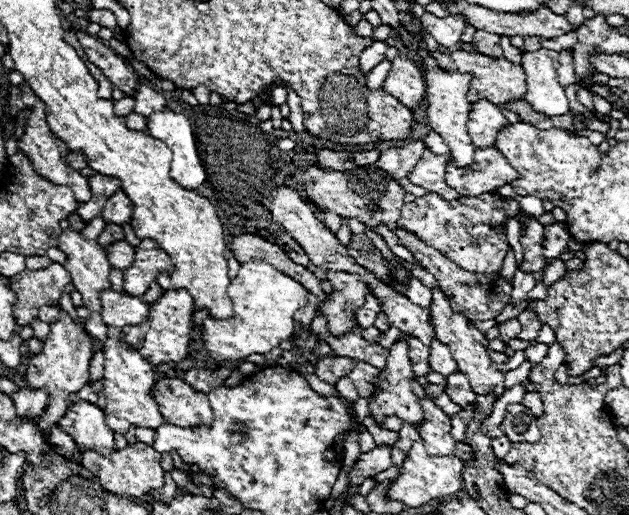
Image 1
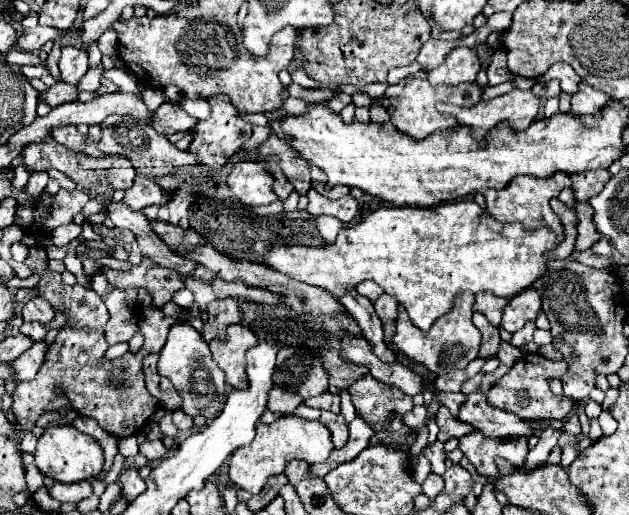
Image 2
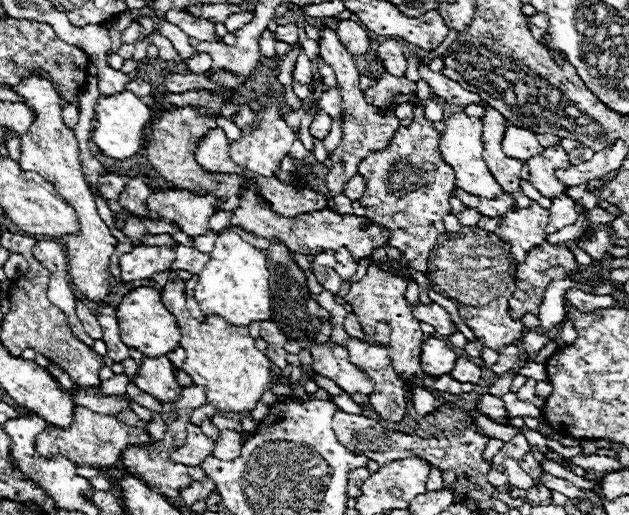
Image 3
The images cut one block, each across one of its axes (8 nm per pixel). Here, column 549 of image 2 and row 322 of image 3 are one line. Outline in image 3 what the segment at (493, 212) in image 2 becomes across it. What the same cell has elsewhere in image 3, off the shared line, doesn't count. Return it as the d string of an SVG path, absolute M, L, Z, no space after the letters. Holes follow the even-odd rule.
M170 280L162 290L162 302L176 316L180 326L180 346L186 350L182 370L188 372L196 386L206 386L206 400L220 412L252 412L260 396L270 388L270 360L254 346L246 326L230 326L214 314L204 322L192 318L186 310L186 280Z

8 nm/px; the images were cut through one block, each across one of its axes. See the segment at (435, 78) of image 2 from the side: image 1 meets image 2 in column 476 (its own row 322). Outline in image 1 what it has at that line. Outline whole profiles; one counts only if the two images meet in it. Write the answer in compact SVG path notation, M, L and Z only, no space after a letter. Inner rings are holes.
M62 310L58 322L50 324L50 334L48 340L44 342L44 352L32 356L30 366L26 370L26 382L30 390L40 390L44 388L48 392L48 404L44 412L36 418L36 424L44 436L50 434L50 428L58 424L58 420L66 414L68 410L68 396L72 392L78 392L88 382L88 364L92 358L92 348L90 340L86 334L80 330L78 324L70 320L70 316Z

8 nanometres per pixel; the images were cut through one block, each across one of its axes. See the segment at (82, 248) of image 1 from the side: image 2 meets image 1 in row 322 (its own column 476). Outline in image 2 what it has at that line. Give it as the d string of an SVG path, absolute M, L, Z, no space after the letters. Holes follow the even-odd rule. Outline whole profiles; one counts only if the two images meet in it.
M408 78L402 90L402 96L390 98L388 114L390 122L396 126L396 130L412 136L412 138L424 138L430 132L446 130L457 125L457 120L450 114L441 113L436 109L436 102L448 102L456 106L474 106L482 100L482 90L476 84L458 84L458 86L430 86L424 78Z

